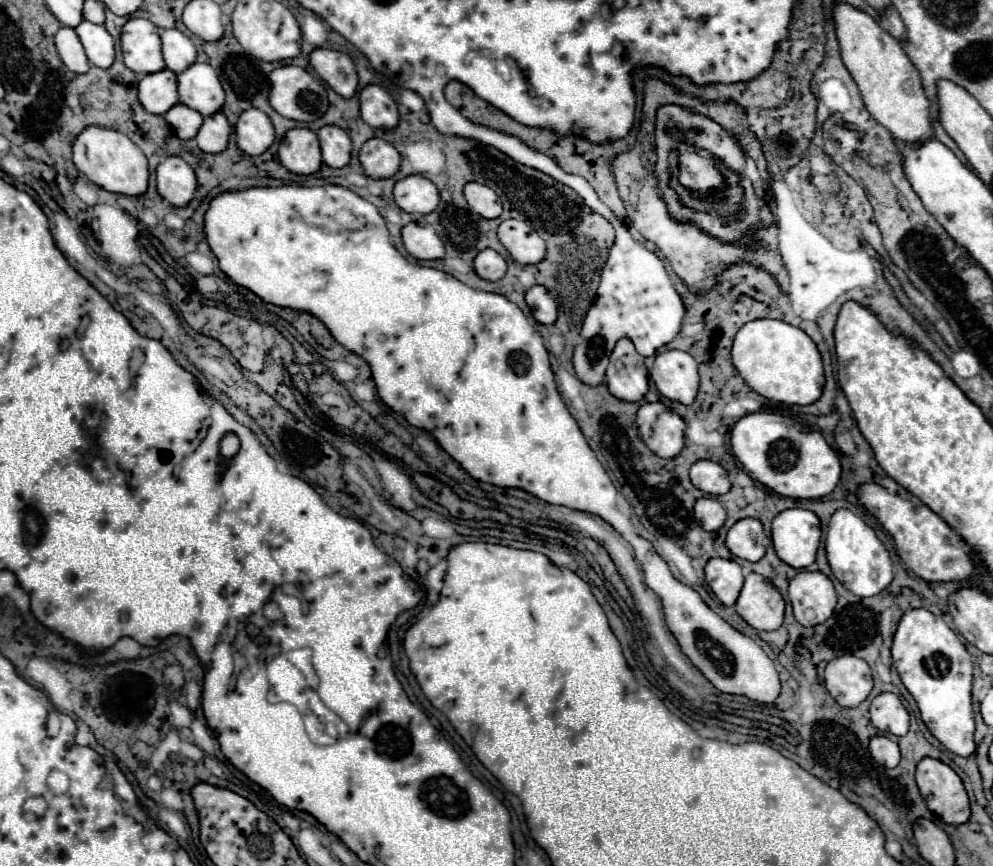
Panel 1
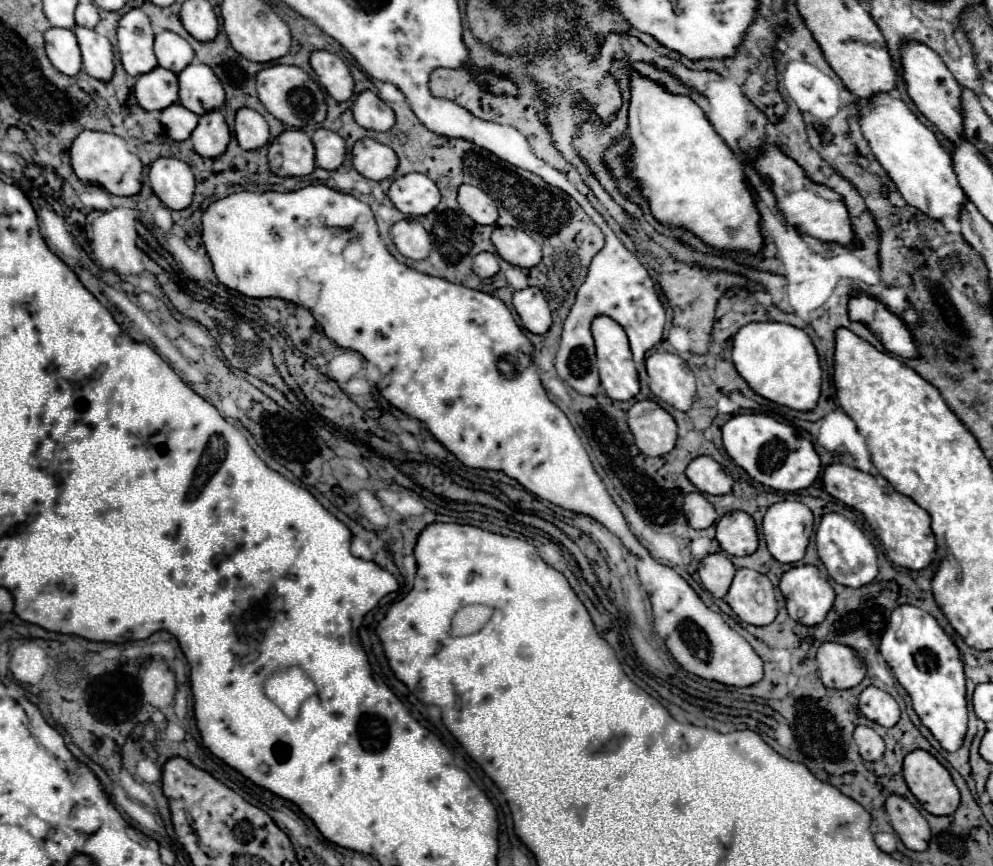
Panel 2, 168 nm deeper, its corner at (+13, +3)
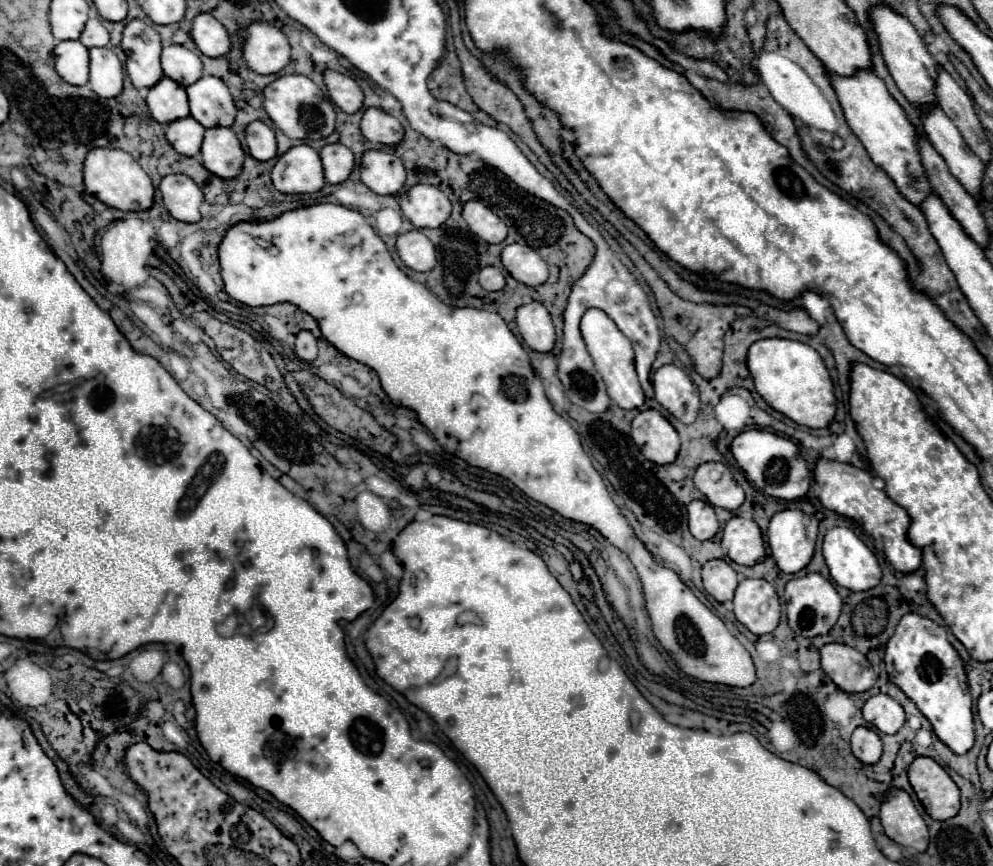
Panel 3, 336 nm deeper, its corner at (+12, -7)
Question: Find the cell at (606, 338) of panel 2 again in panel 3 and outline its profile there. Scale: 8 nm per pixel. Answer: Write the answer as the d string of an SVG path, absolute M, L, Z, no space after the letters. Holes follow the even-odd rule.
M591 308L585 312L583 320L581 320L581 334L585 338L587 350L595 362L595 370L601 374L605 386L607 386L607 394L609 398L625 410L631 408L639 408L645 402L641 384L637 380L637 372L635 372L635 364L633 364L633 346L629 342L629 338L615 326L615 322L601 310Z

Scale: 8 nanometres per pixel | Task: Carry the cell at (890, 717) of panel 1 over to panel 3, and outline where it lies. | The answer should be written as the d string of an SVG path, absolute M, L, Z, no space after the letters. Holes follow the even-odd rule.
M875 694L865 702L863 718L883 734L895 734L905 722L905 712L891 696Z

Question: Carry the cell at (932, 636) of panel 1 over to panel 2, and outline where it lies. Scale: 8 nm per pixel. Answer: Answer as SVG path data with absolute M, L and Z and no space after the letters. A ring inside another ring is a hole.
M902 604L892 612L888 630L882 636L880 654L892 668L896 680L908 690L922 724L934 734L944 750L956 752L962 746L968 726L964 666L956 644L928 612Z

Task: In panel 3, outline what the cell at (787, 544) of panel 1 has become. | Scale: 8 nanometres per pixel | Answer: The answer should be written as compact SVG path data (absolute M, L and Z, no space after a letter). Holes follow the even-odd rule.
M801 510L777 512L769 522L767 540L779 570L795 574L803 570L813 556L817 542L817 520Z

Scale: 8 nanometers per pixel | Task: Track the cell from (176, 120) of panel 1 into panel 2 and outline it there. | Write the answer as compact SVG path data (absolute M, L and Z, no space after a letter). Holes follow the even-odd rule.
M172 104L166 110L162 110L162 118L160 122L164 124L168 136L176 142L188 140L192 130L196 128L196 122L200 120L198 114L192 114L188 108L184 108L182 104Z

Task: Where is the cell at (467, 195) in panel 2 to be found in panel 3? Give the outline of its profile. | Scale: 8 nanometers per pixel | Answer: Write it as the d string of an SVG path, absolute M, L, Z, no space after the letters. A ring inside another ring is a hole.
M469 200L463 204L463 218L473 234L477 234L481 240L499 244L507 236L507 228L503 220L485 204L479 200Z

